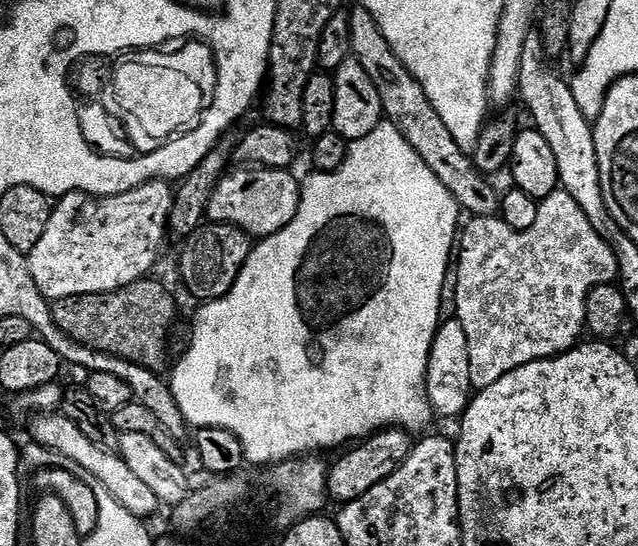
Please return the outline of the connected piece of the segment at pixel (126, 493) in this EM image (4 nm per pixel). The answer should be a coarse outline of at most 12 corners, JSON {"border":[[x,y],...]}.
{"border":[[61,411],[30,425],[35,443],[97,482],[143,519],[156,494],[117,452],[92,442]]}

